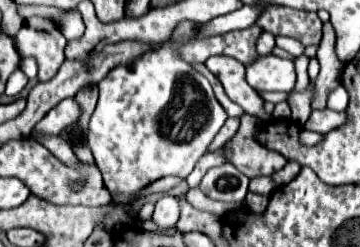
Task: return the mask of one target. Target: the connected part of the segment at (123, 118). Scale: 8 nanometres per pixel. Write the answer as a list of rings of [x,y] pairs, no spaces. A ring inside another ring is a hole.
[[[190,39],[180,43],[166,43],[158,51],[138,57],[138,61],[134,61],[130,67],[120,65],[112,69],[98,83],[100,97],[88,123],[88,145],[98,169],[102,171],[104,185],[112,195],[112,203],[134,203],[144,187],[166,175],[186,179],[228,119],[228,115],[224,117],[224,109],[214,97],[208,79],[178,57],[178,47],[182,47],[186,41]]]

